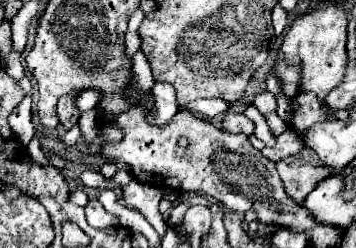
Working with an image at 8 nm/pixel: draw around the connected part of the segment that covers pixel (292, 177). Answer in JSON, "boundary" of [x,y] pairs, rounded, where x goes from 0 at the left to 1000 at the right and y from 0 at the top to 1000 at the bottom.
{"boundary":[[[787,645],[781,661],[781,702],[792,718],[792,742],[803,758],[803,782],[831,815],[848,823],[854,798],[876,774],[882,742],[904,734],[916,710],[938,702],[933,677],[916,669],[815,669],[798,645]]]}

